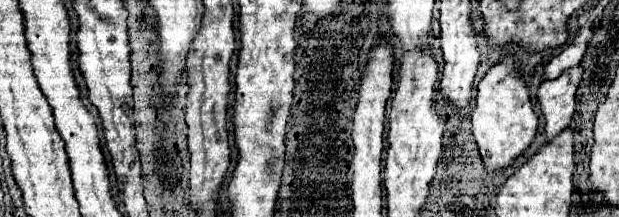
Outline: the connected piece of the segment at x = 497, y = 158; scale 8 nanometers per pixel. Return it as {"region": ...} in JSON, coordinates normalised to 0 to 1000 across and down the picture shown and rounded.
{"region":[[[829,253],[813,263],[813,281],[790,309],[784,355],[771,392],[767,493],[761,521],[764,622],[774,668],[774,705],[790,779],[813,779],[835,714],[842,714],[861,650],[868,613],[868,530],[855,447],[855,401],[845,364],[842,309]]]}

